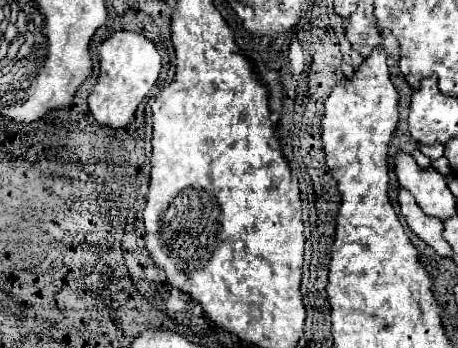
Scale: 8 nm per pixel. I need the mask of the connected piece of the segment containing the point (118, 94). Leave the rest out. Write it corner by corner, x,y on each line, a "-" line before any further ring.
113,31
101,45
97,47
99,53
99,77
93,83
89,93
89,109
97,123
109,127
125,127
133,117
137,105
149,93
153,83
161,73
161,55
157,47
141,33
135,31

